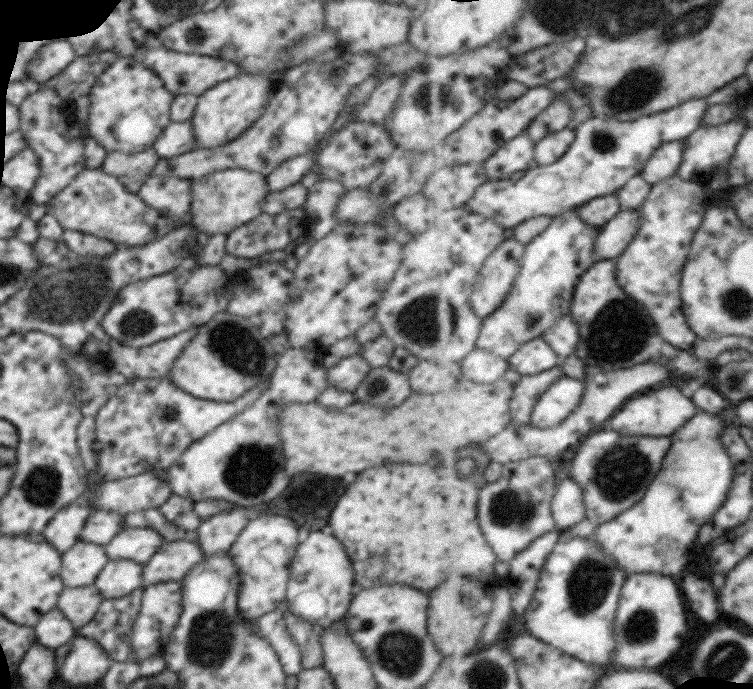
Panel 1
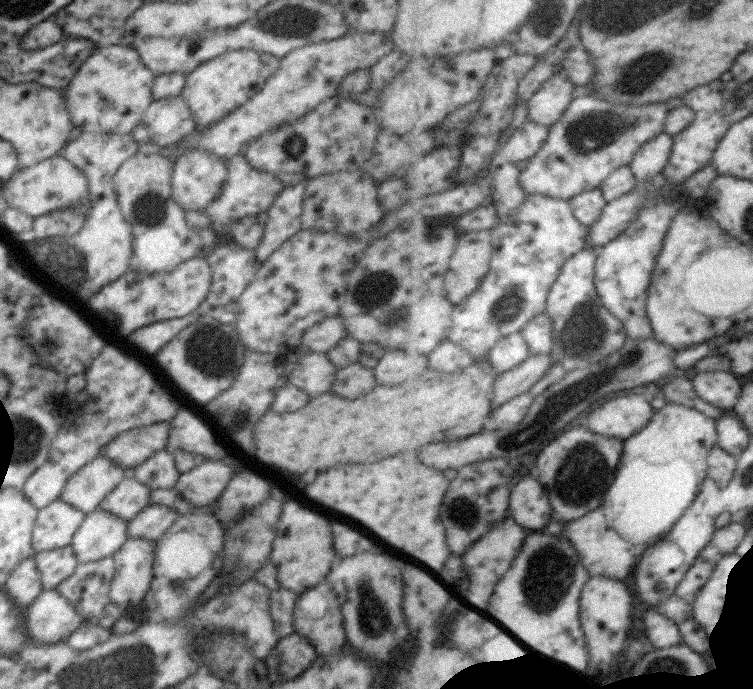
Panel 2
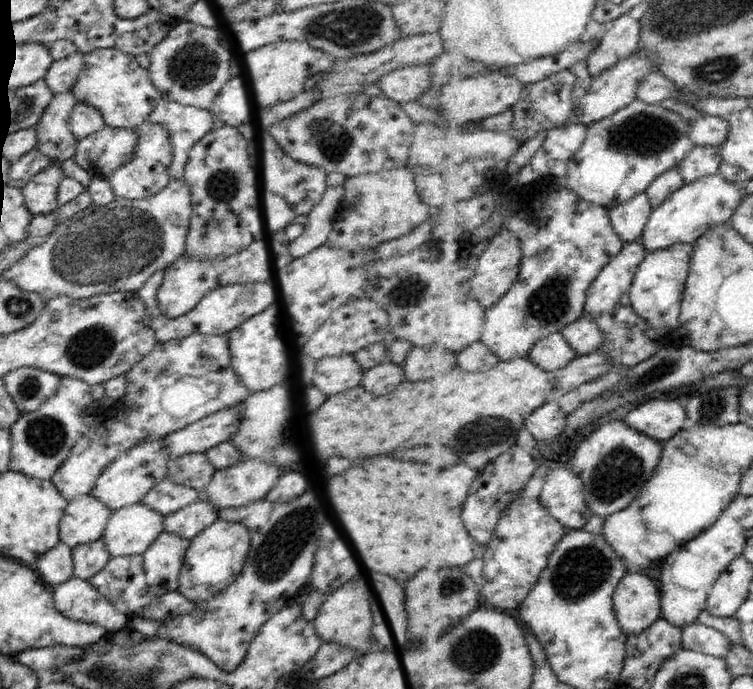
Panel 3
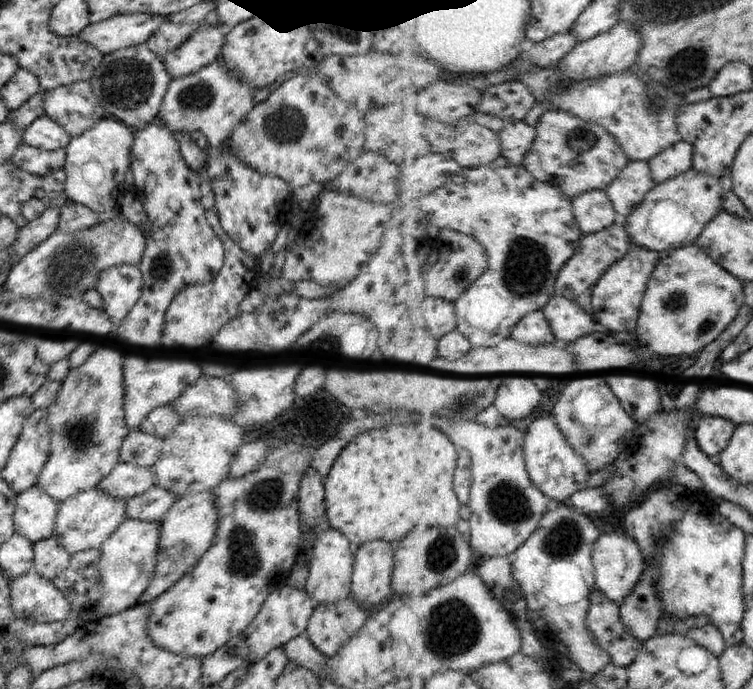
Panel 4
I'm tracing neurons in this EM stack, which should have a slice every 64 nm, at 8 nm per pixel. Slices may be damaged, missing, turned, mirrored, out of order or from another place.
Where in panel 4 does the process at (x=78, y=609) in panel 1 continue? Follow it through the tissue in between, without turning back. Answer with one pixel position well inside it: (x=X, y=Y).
(x=49, y=560)

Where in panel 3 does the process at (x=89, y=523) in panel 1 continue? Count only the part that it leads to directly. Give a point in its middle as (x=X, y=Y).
(x=130, y=475)

